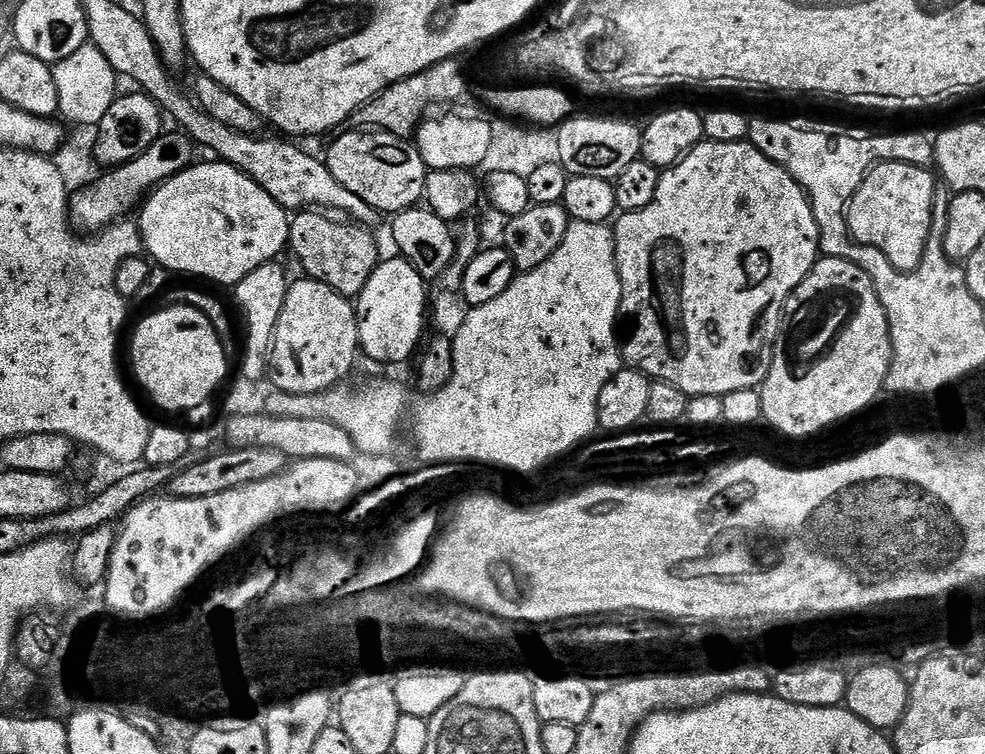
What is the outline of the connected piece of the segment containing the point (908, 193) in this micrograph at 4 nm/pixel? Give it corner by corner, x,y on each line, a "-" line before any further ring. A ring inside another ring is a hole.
886,160
874,164
848,204
848,232
862,245
883,252
900,272
912,272
924,260
932,236
935,175
913,161

